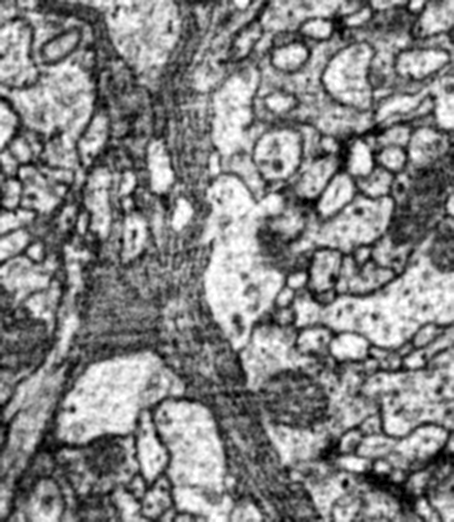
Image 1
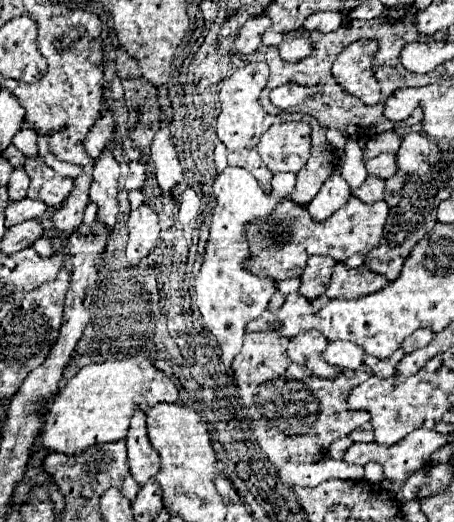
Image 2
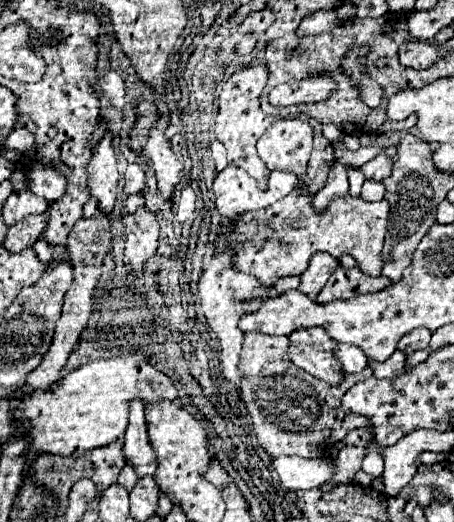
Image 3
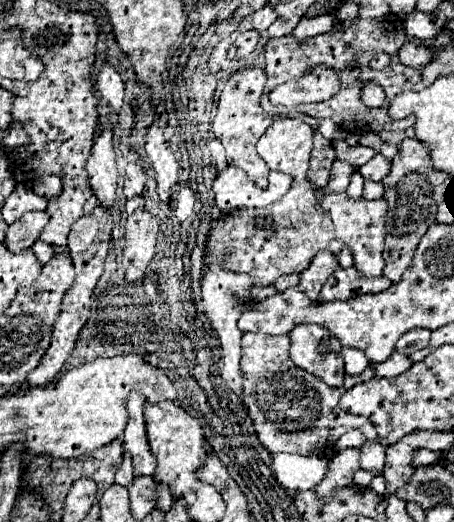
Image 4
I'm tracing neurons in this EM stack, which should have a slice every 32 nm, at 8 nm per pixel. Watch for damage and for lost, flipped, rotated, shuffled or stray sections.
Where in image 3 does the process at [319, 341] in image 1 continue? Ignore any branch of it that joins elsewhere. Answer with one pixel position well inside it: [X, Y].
[311, 349]

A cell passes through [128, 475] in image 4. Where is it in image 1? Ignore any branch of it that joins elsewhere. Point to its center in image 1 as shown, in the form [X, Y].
[138, 485]

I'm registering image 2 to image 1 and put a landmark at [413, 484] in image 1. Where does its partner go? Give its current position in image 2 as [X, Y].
[405, 491]

